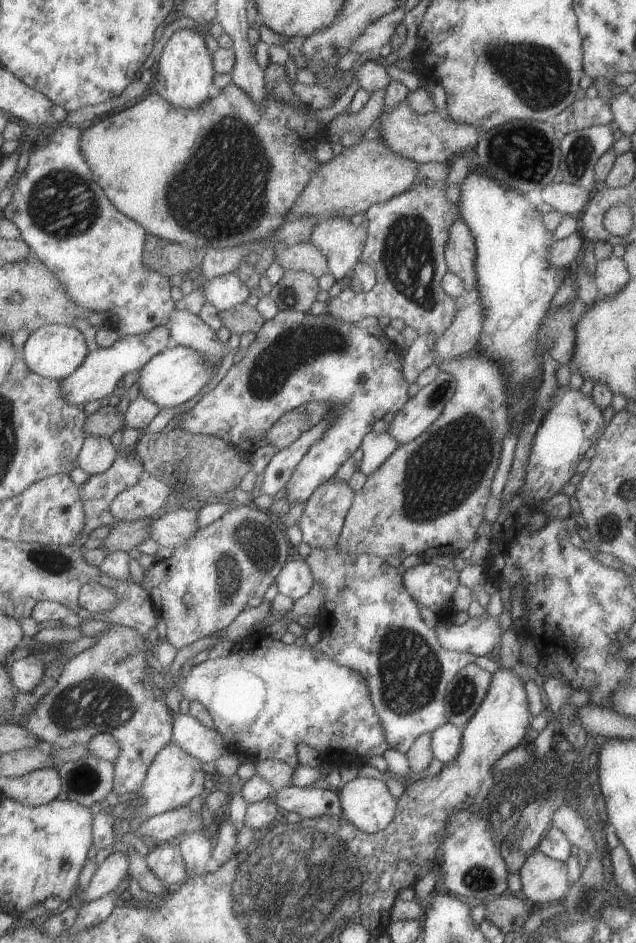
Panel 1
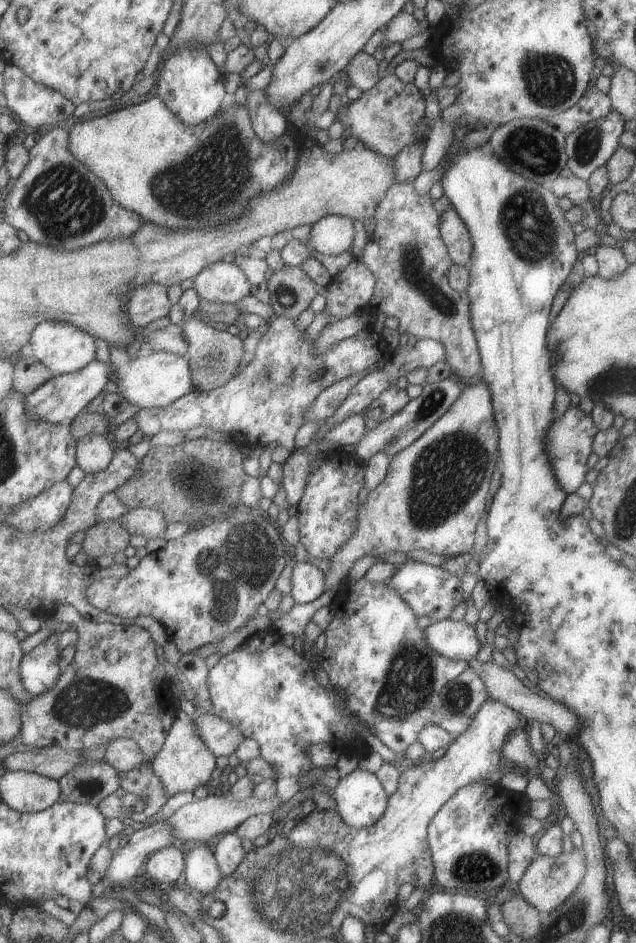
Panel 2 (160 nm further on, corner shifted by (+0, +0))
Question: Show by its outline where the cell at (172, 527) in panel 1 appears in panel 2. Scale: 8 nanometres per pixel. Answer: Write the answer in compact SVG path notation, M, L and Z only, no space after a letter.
M147 507L131 509L119 519L131 534L151 540L159 538L169 526L161 511Z

